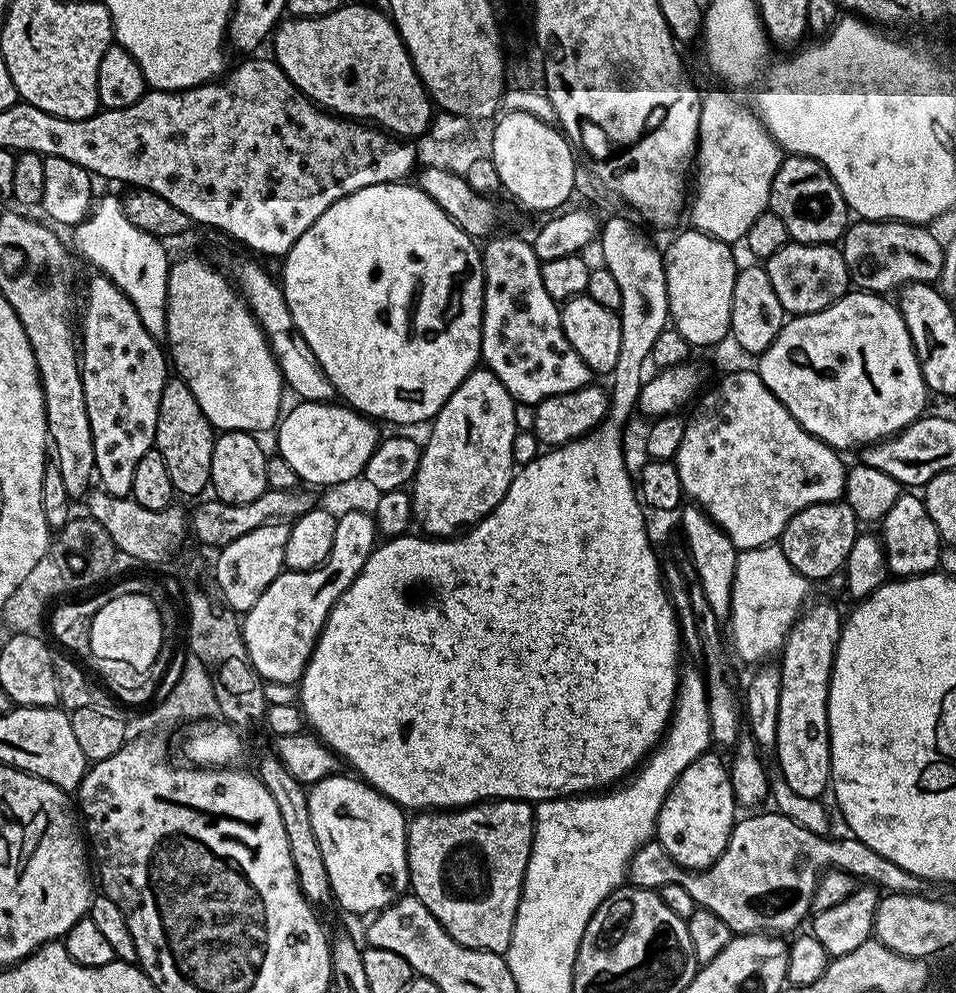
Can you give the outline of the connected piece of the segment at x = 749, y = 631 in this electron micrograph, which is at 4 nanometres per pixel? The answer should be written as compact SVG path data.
M779 546L745 548L740 552L732 591L732 615L726 628L732 631L732 644L746 663L756 666L771 661L783 649L788 632L805 607L808 588L810 581L790 566Z

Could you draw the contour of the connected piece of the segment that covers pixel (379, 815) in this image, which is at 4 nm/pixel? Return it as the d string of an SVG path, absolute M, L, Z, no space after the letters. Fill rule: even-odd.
M355 775L322 778L307 789L310 822L330 874L335 903L348 912L375 914L409 891L405 809Z

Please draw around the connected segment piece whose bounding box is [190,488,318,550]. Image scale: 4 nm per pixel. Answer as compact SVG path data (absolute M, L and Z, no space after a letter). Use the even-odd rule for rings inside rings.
M269 488L254 502L242 502L241 504L231 504L225 500L215 498L204 498L199 501L196 509L190 512L190 532L193 537L197 536L204 544L209 544L213 550L221 550L228 543L234 542L244 534L252 530L257 530L263 524L271 524L273 521L294 522L300 516L305 516L307 512L317 507L318 500L315 500L308 490L274 490Z

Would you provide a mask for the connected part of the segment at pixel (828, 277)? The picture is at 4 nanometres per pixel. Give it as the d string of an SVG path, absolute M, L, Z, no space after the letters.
M790 242L769 258L766 267L770 283L774 285L774 294L778 294L778 302L782 302L785 313L792 316L805 316L822 310L835 300L841 300L850 288L850 274L846 270L843 251L831 244Z

